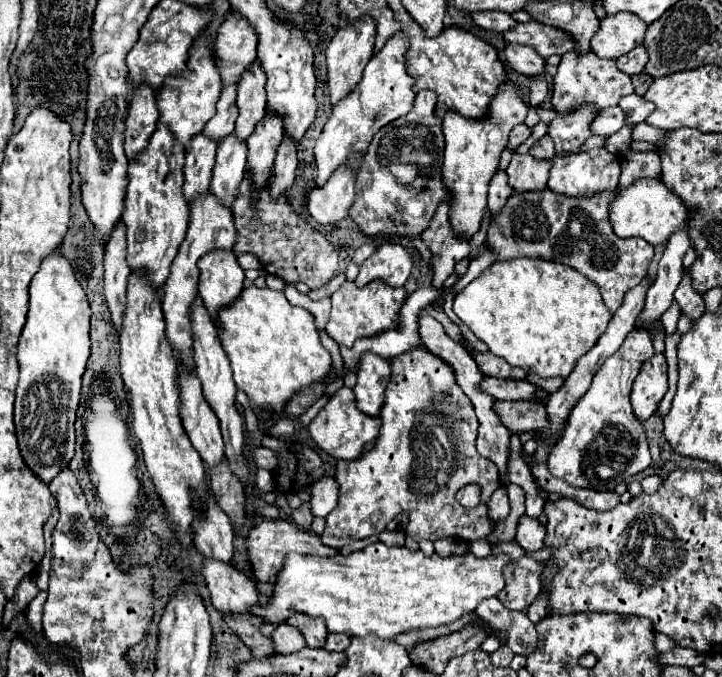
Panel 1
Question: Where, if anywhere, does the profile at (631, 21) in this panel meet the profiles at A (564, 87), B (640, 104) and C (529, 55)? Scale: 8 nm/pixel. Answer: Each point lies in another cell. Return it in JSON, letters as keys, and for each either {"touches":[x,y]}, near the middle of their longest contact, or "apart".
{"A":{"touches":[599,57]},"B":"apart","C":"apart"}

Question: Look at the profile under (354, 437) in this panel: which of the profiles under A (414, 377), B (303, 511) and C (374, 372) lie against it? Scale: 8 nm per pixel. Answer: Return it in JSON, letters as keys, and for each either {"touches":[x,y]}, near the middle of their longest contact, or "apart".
{"A":{"touches":[350,461]},"B":"apart","C":{"touches":[361,410]}}

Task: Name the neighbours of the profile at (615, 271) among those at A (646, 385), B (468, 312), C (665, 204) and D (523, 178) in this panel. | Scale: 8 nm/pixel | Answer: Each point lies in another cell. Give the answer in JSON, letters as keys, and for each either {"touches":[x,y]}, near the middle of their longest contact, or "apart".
{"A":"apart","B":{"touches":[567,266]},"C":{"touches":[617,234]},"D":{"touches":[529,191]}}

